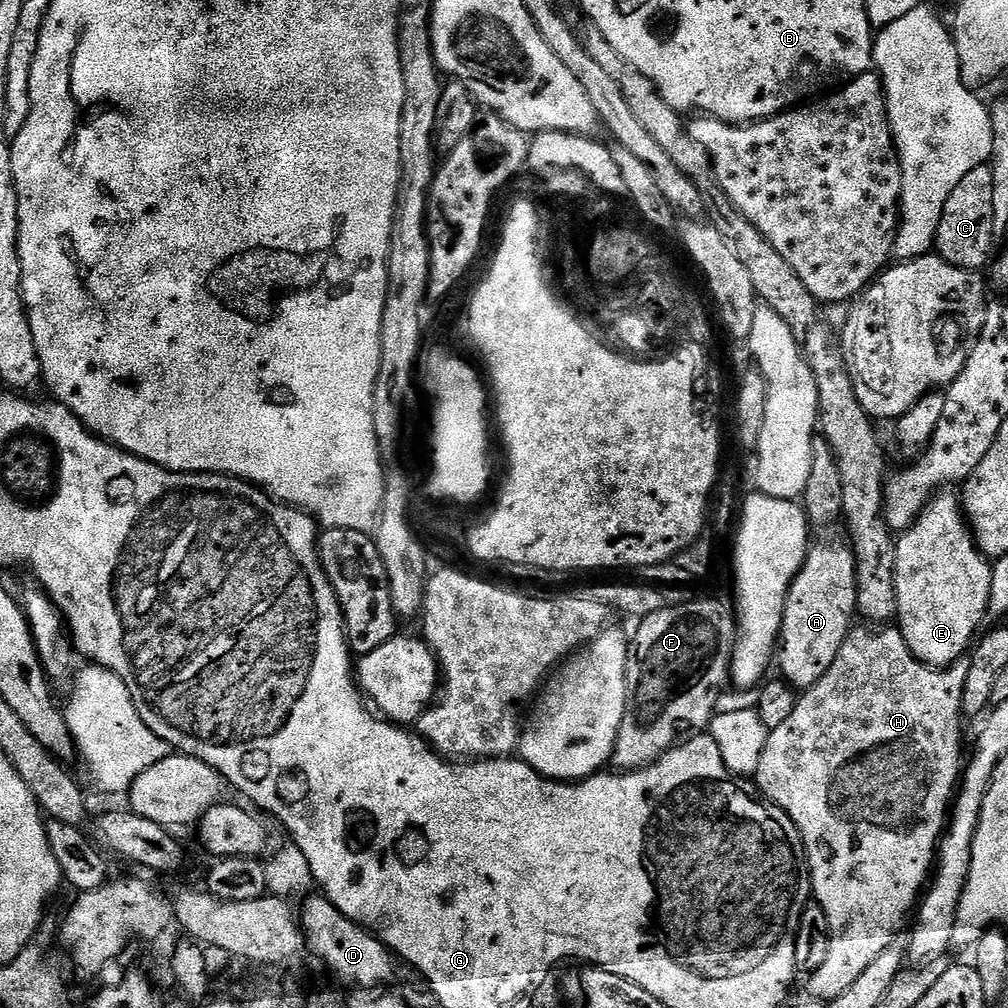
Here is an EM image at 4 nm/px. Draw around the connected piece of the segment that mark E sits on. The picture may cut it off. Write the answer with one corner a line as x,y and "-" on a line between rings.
937,491
912,527
896,541
898,627
912,653
923,664
931,664
933,668
947,668
969,651
981,631
980,623
986,620
988,599
992,593
992,564
972,539
972,530
962,511
961,497
950,491

